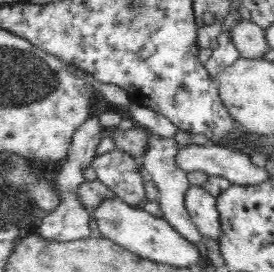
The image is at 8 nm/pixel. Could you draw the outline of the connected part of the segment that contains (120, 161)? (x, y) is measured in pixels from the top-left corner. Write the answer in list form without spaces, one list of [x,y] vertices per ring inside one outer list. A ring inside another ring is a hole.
[[[120,148],[96,156],[91,163],[97,179],[127,205],[140,208],[147,202],[144,177],[139,172],[140,160]]]

